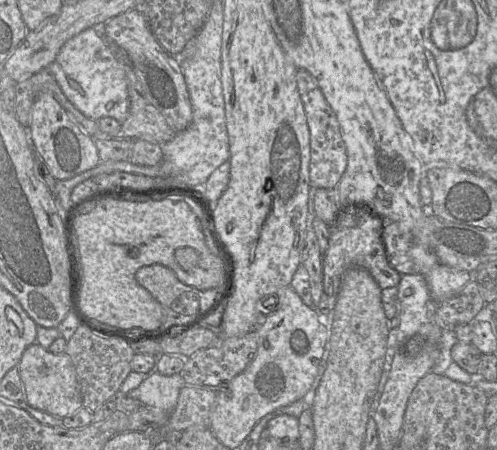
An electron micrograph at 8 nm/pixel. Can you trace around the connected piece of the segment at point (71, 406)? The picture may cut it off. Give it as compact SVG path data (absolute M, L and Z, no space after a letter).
M34 342L26 348L18 366L20 377L25 387L27 401L29 405L35 409L58 418L65 418L83 408L83 401L76 370L71 358L67 354L54 354L49 349L46 349L37 342Z

